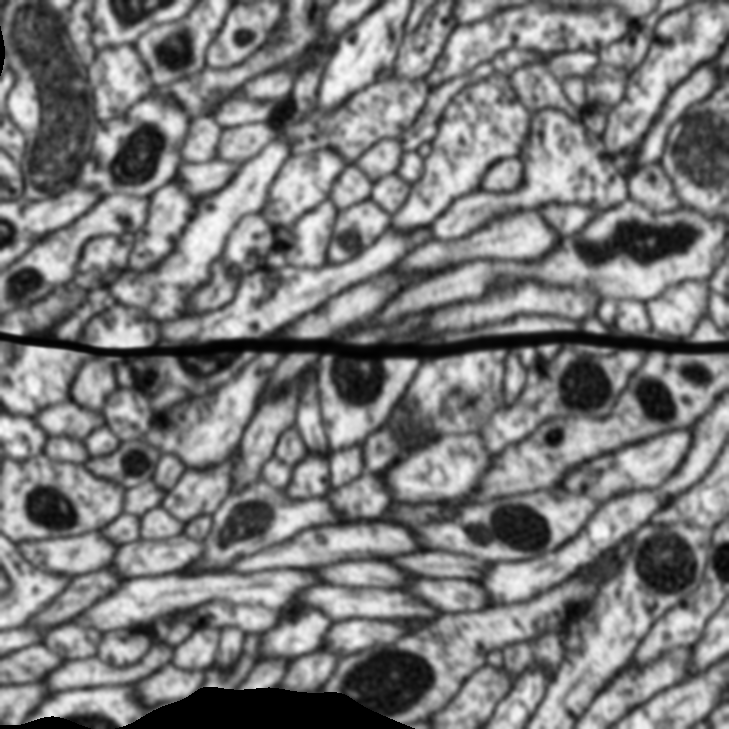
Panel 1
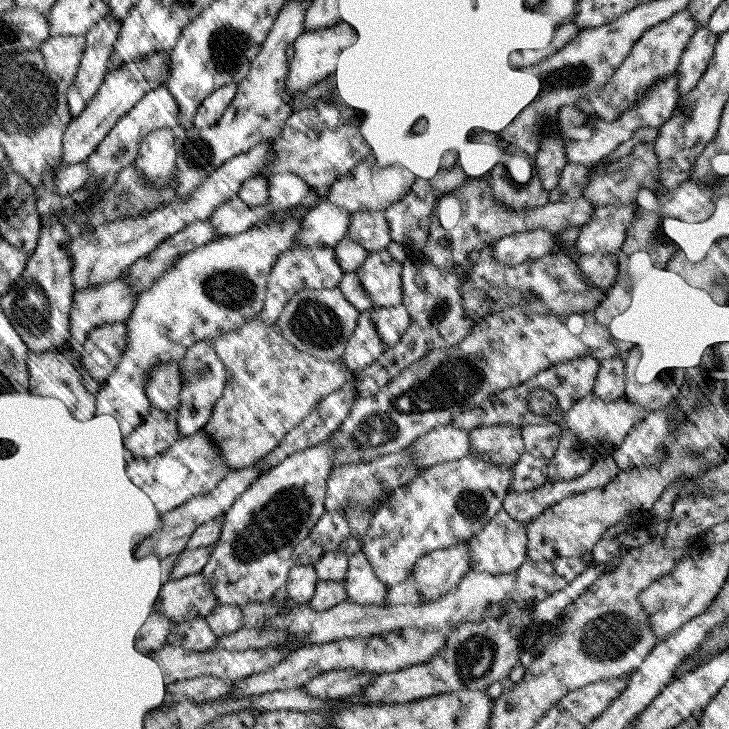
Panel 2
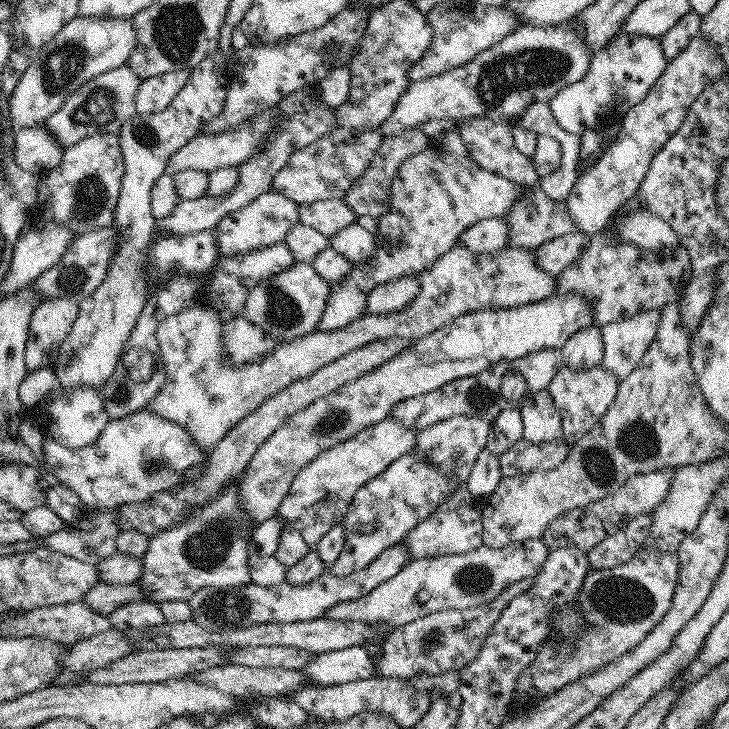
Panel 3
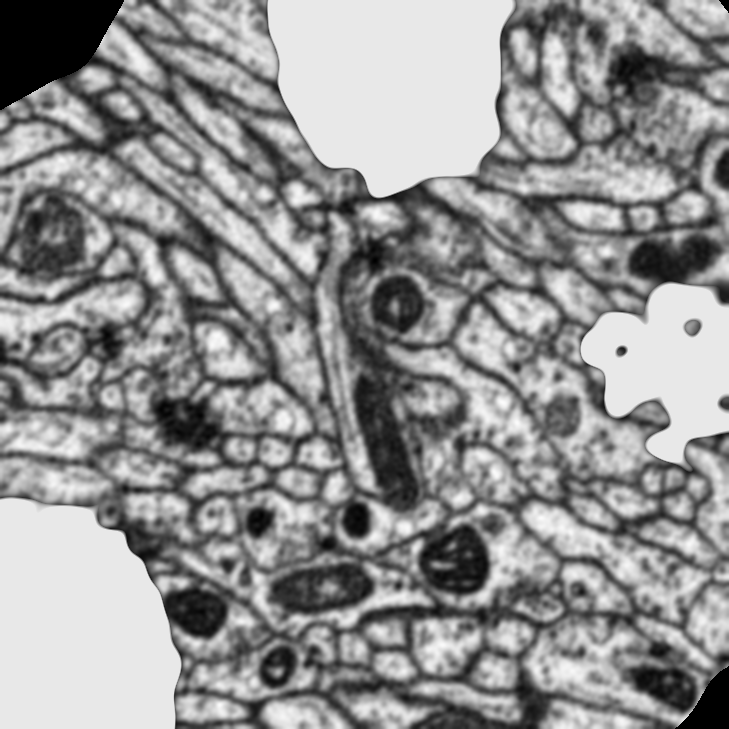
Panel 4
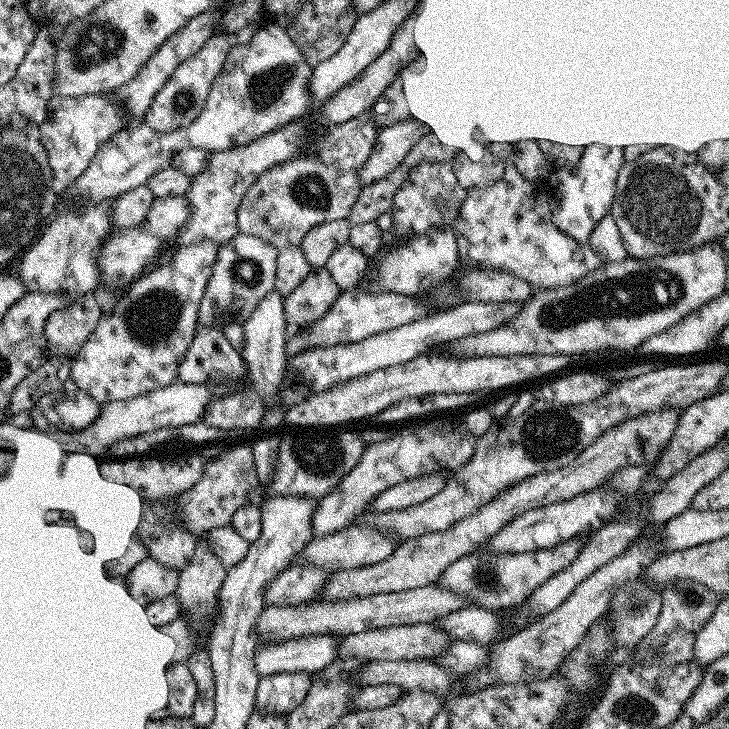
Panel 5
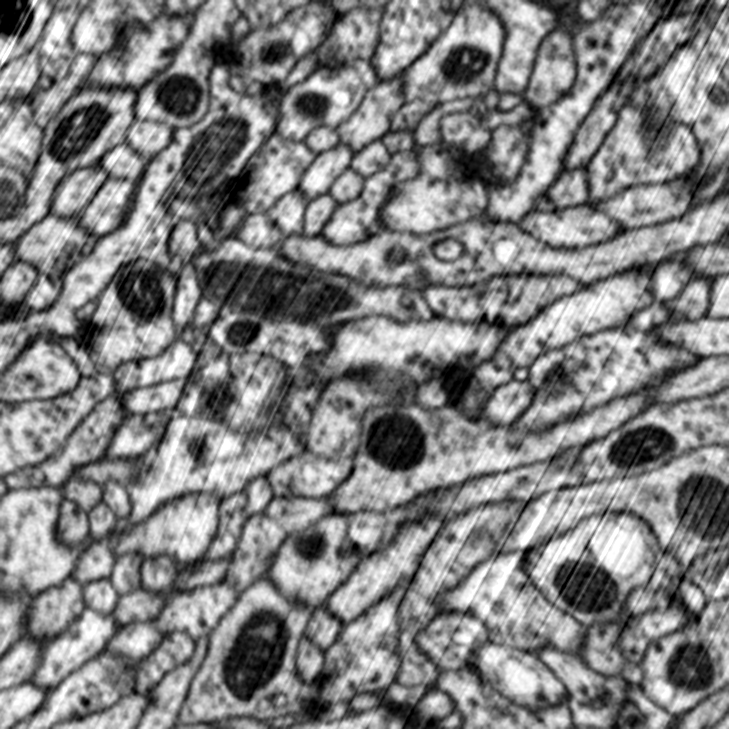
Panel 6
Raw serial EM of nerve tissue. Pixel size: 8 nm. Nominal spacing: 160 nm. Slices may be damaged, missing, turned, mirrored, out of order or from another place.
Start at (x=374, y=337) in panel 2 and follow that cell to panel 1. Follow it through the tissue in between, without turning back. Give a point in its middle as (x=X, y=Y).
(x=484, y=122)

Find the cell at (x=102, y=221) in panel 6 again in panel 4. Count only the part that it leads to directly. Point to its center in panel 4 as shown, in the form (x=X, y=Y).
(x=389, y=628)

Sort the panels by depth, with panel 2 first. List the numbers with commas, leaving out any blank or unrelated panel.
2, 3, 1, 5, 4, 6

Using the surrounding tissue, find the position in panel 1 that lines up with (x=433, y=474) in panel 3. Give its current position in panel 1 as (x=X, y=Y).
(x=453, y=399)

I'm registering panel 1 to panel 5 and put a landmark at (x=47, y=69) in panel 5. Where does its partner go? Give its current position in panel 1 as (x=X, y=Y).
(x=102, y=6)

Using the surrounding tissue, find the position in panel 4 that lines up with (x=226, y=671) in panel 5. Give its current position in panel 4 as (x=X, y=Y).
(x=697, y=279)

